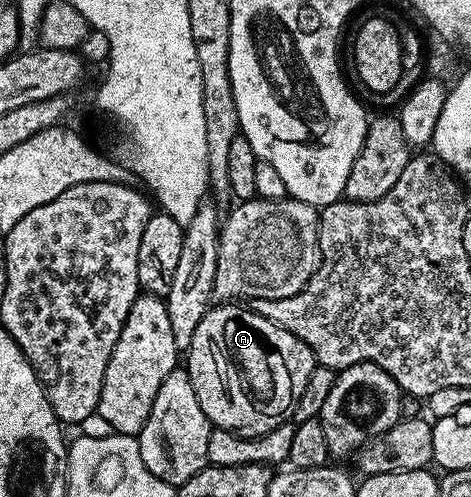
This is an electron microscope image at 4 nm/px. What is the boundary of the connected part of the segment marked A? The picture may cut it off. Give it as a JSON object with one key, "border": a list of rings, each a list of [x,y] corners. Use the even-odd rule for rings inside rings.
{"border":[[[220,302],[209,307],[202,322],[198,322],[198,330],[194,330],[194,338],[190,338],[186,356],[190,386],[194,386],[198,406],[202,406],[202,414],[206,414],[209,424],[246,438],[270,434],[270,430],[291,417],[311,372],[317,366],[315,354],[306,342],[290,334],[290,330],[282,330],[282,326],[262,318],[251,307],[236,302]]]}

